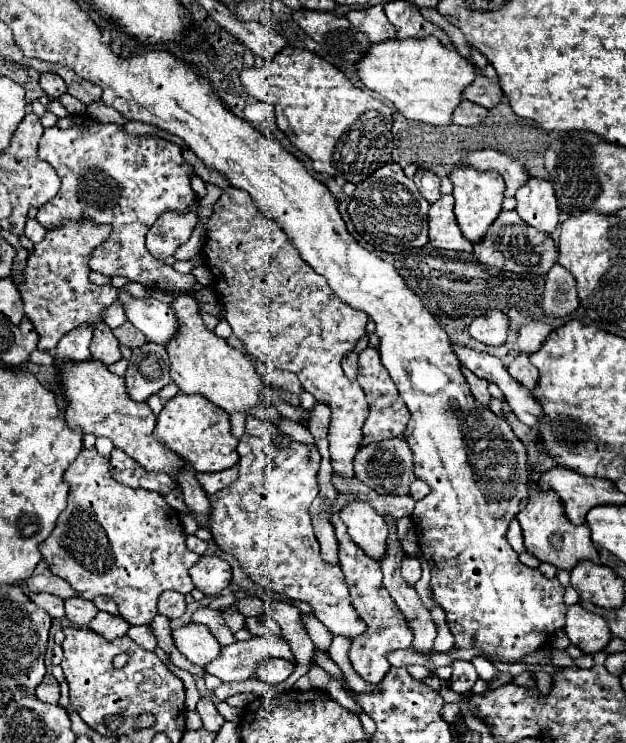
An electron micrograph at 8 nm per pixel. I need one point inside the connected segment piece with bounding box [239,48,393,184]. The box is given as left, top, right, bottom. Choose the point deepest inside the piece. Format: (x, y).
(340, 127)

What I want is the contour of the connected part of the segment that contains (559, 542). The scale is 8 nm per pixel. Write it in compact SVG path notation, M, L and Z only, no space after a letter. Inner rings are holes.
M535 470L529 472L527 486L529 486L527 504L515 516L521 524L527 552L535 554L541 562L549 562L563 570L571 570L579 560L591 560L597 564L599 552L591 540L591 530L587 526L575 526L569 522L569 518L565 516L565 506L561 504L561 498L553 490L543 490L539 486L539 476L535 476Z

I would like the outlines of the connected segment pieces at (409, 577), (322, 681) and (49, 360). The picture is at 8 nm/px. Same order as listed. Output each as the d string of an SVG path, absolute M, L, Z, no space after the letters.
M405 556L403 558L403 566L401 566L401 576L405 578L407 584L415 584L421 578L421 562L417 558Z
M311 664L307 676L309 676L309 680L311 680L311 684L313 684L315 690L325 690L325 684L327 684L327 680L329 680L329 674L327 674L321 666Z
M37 349L30 354L29 360L25 362L25 365L29 362L39 365L52 365L54 361L54 357L49 352L40 351Z

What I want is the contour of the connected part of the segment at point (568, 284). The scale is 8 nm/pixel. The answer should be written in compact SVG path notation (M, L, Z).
M555 264L545 276L545 290L541 300L541 310L547 316L567 316L579 306L575 280L571 274Z

